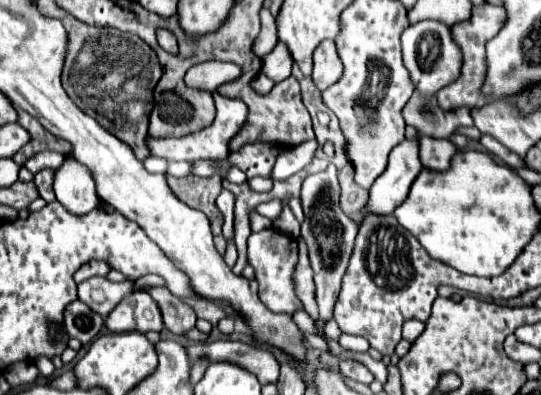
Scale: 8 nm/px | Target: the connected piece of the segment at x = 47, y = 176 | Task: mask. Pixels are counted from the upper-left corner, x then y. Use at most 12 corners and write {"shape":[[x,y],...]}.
{"shape":[[55,170],[35,174],[35,186],[45,202],[55,202],[51,182]]}

